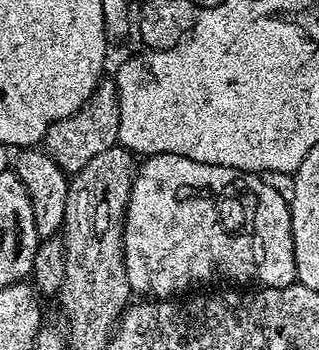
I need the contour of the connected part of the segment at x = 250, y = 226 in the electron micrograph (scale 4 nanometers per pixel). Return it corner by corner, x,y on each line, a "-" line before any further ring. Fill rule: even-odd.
152,154
142,159
141,165
138,167
135,183
131,189
131,195
127,201
127,219
123,222
123,251
125,252
125,268
127,269
127,275
129,276
129,284
132,291
136,295
146,296
151,300
171,300
176,296
183,296
188,293
187,289
190,288
194,282
211,282
214,278
224,278
227,284
239,284
235,282
251,282
247,284
254,284
256,287
262,288
265,286
272,286
273,288
281,288
283,286
292,285
296,281
295,276
295,249
293,248
293,228
291,227
291,207
288,199
283,198
270,186
267,182
262,182
264,179
258,174
252,174
246,170
234,170
233,168
225,168
224,166
218,166
217,164
201,164
197,160
189,160
185,156
177,156
176,154

